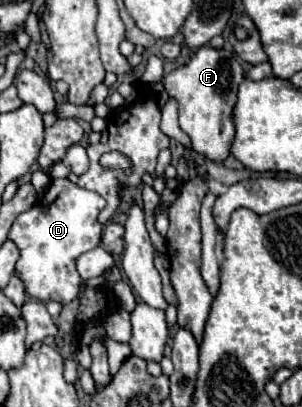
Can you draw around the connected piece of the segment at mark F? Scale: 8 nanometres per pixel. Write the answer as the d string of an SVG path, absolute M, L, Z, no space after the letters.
M203 46L191 56L185 66L175 68L161 80L169 98L177 100L179 104L181 130L191 138L193 150L203 154L205 158L223 162L229 156L231 140L235 134L231 112L237 102L237 88L243 78L245 72L229 50Z

